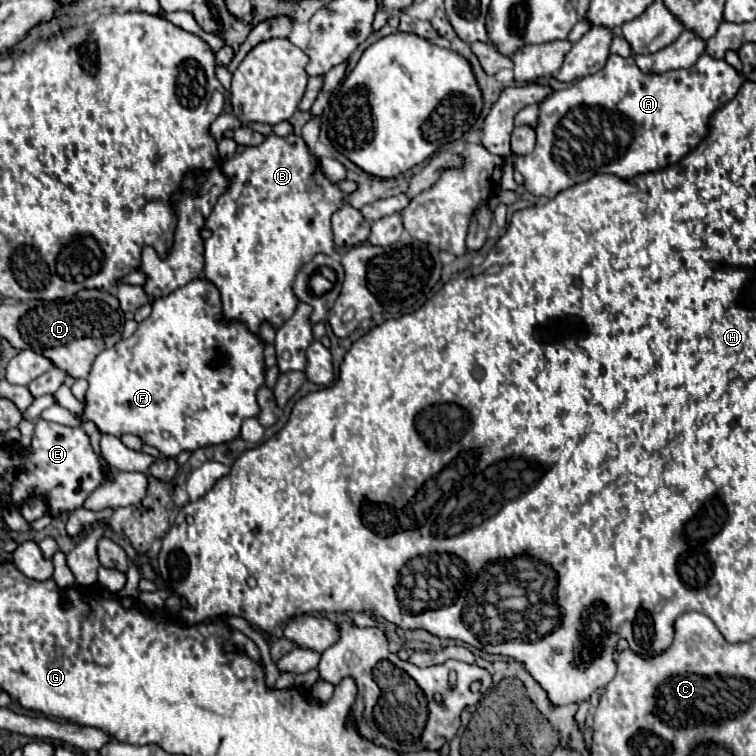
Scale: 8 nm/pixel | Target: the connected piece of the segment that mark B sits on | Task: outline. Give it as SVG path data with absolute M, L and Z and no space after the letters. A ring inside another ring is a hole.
M255 122L253 128L267 136L265 142L249 146L245 152L223 162L223 172L231 178L231 186L221 194L205 222L205 228L213 232L205 240L205 278L221 292L223 320L241 322L253 334L259 334L263 322L269 322L277 330L293 316L293 310L299 304L291 290L297 270L319 252L335 252L331 216L341 208L343 192L323 176L319 162L309 154L303 138L295 134L281 138L269 124Z

